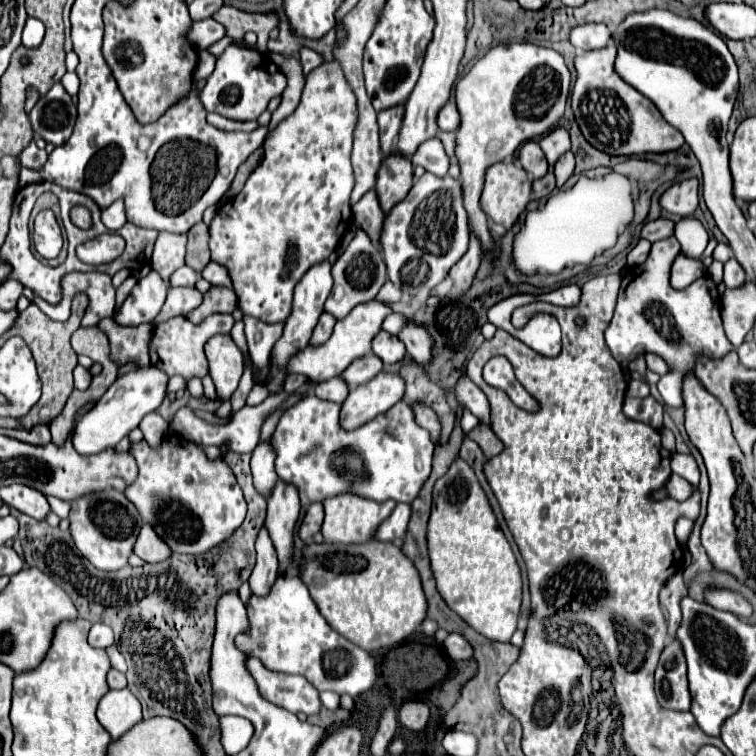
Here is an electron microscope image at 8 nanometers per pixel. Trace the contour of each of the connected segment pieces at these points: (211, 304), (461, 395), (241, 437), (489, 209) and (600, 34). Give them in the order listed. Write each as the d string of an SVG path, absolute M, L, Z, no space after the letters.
M213 285L209 291L203 293L201 305L195 307L187 315L187 319L191 323L201 323L207 315L213 315L213 313L231 313L235 307L237 307L237 297L235 297L233 289Z
M463 373L455 385L455 399L463 407L467 407L481 423L489 425L489 401L485 393L473 381L469 381L467 373Z
M285 391L281 392L281 395L269 395L261 405L255 405L255 407L249 407L245 405L243 409L239 409L233 417L233 421L229 425L209 425L205 423L203 419L195 417L193 411L189 407L181 407L173 421L169 423L169 431L171 433L179 433L181 437L187 437L189 441L197 443L197 445L215 445L215 447L221 447L221 445L229 445L229 451L239 451L239 453L251 453L255 447L257 447L257 441L259 441L259 431L261 431L261 425L263 425L263 419L267 413L271 413L283 399L287 399L290 394Z
M497 163L485 171L481 209L505 229L511 229L529 203L531 181L515 163Z
M589 23L589 25L577 25L569 33L569 43L577 51L591 51L601 49L611 39L611 31L601 23Z

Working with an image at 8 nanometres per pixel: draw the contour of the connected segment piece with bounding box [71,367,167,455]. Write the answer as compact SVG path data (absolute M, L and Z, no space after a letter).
M145 367L139 371L129 371L125 375L119 375L113 385L107 389L107 393L91 407L75 425L71 443L81 455L95 455L105 449L115 447L127 433L139 425L139 421L155 411L161 401L165 399L165 385L167 375L157 367Z

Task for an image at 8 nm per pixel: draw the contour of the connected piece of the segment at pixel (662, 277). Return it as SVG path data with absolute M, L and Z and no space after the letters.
M675 237L653 243L647 261L643 265L631 267L625 273L615 315L605 331L607 347L621 367L627 367L631 359L643 353L657 353L671 365L671 373L663 375L657 383L665 405L671 407L683 405L681 381L683 375L695 367L697 355L723 357L733 349L723 333L717 283L711 277L699 277L683 291L677 291L669 285L669 271L675 255L679 253L681 247Z

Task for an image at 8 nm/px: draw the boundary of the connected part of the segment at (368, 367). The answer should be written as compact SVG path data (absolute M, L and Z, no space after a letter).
M365 355L353 361L353 365L349 365L345 373L341 373L341 379L349 387L357 387L357 385L363 385L365 381L371 381L377 373L381 373L381 369L383 369L383 363L377 355Z

